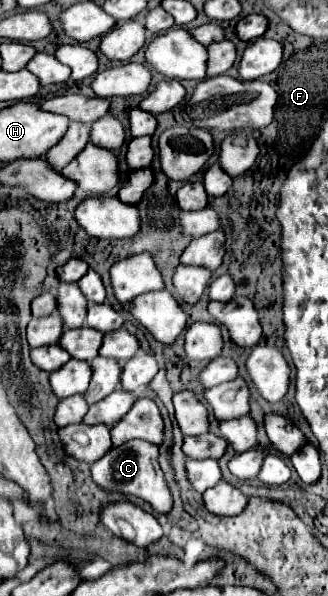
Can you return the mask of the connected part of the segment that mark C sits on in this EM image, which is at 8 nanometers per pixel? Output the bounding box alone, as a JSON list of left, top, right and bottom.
[91,440,173,514]

